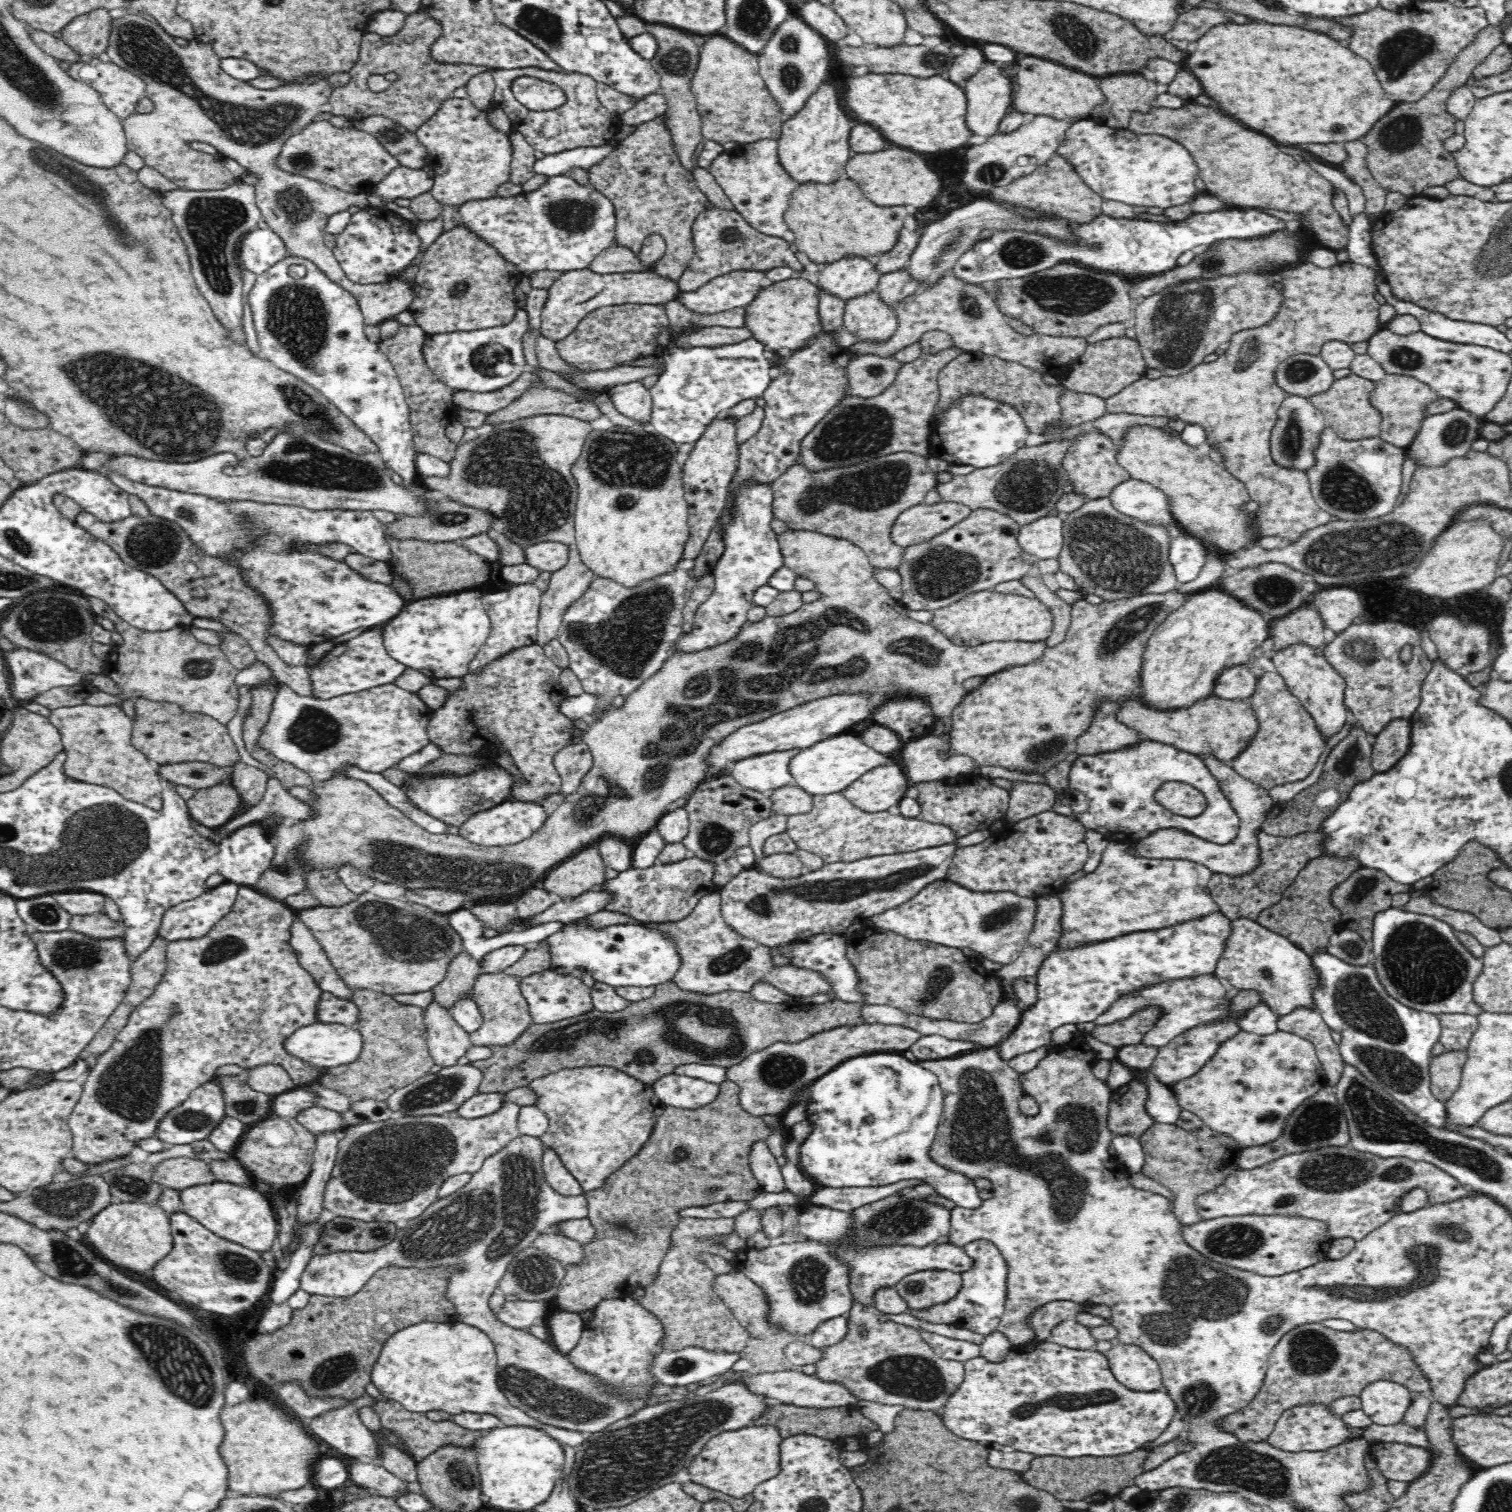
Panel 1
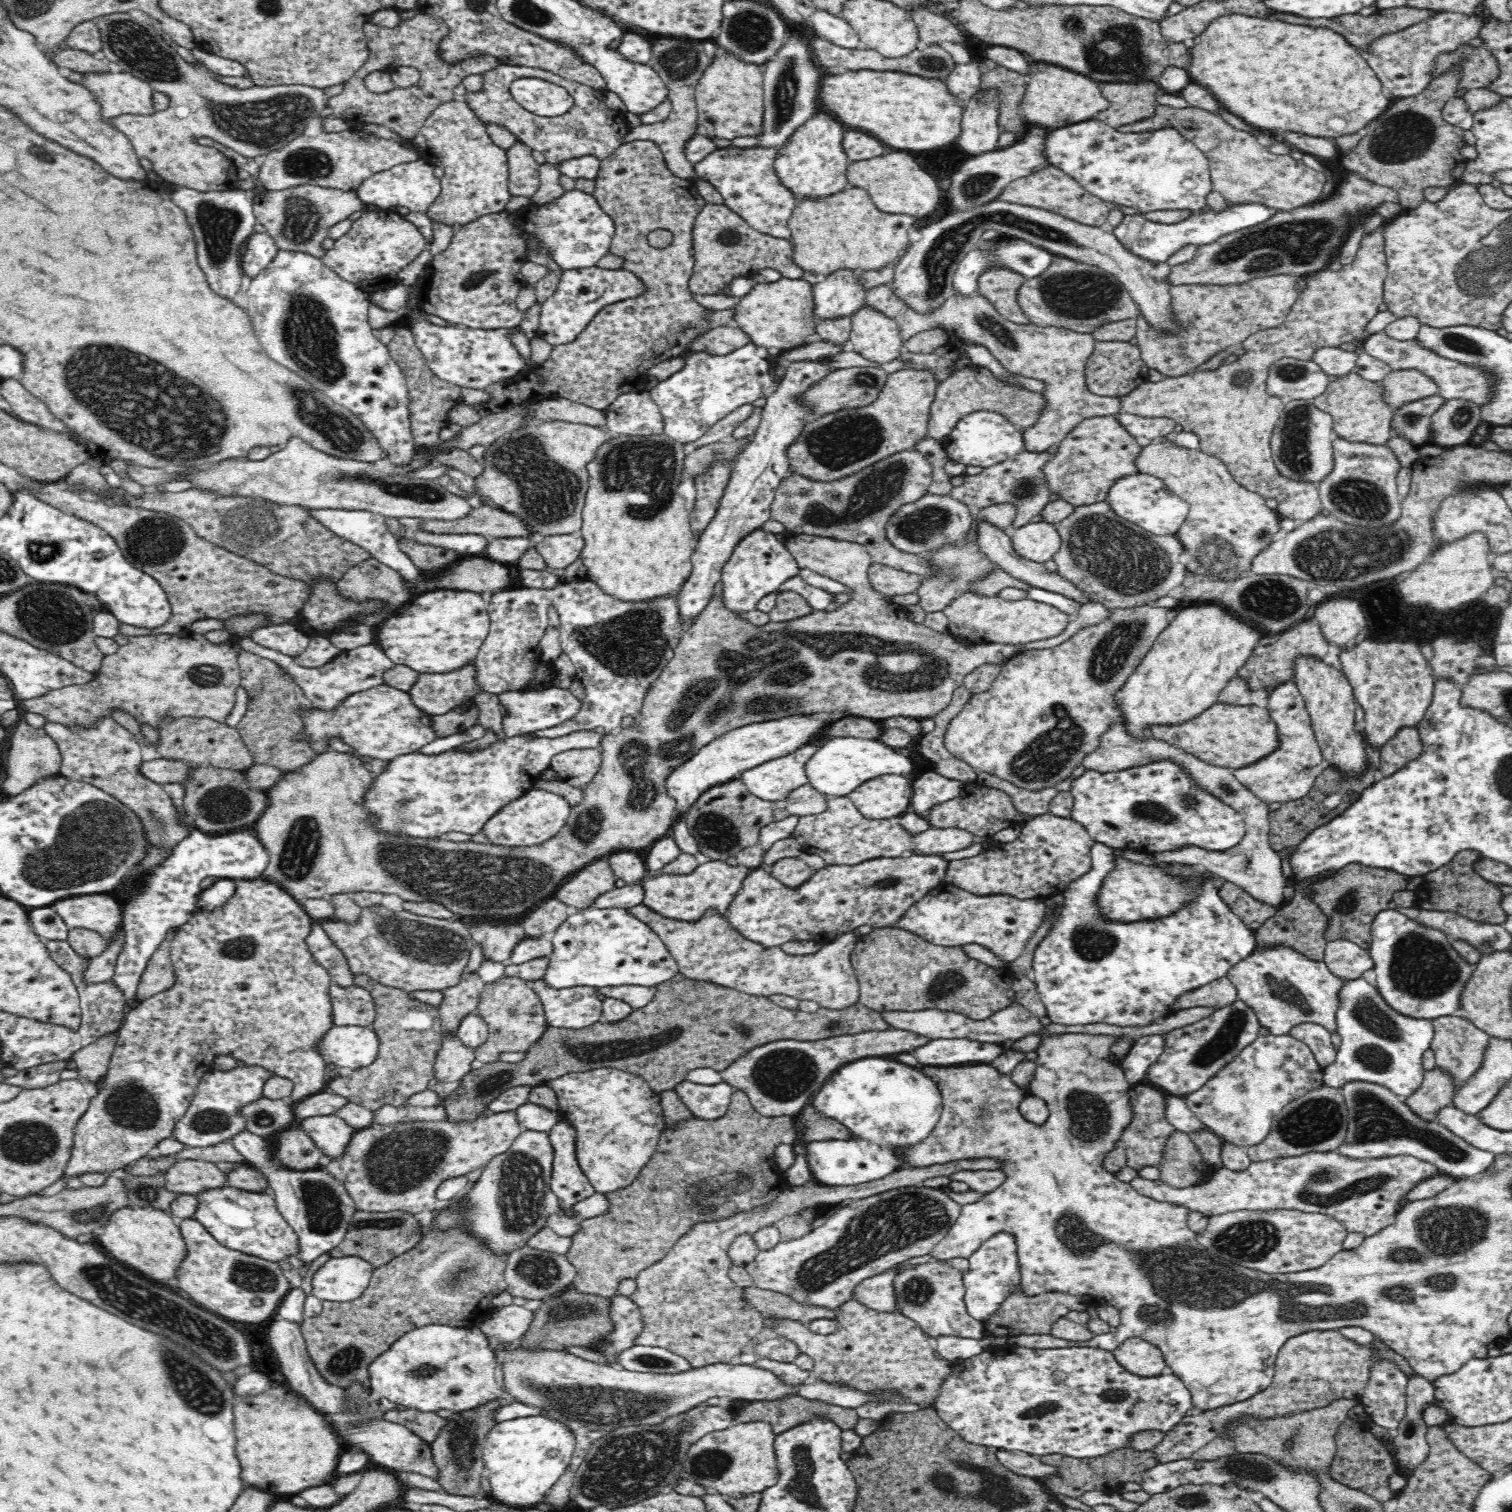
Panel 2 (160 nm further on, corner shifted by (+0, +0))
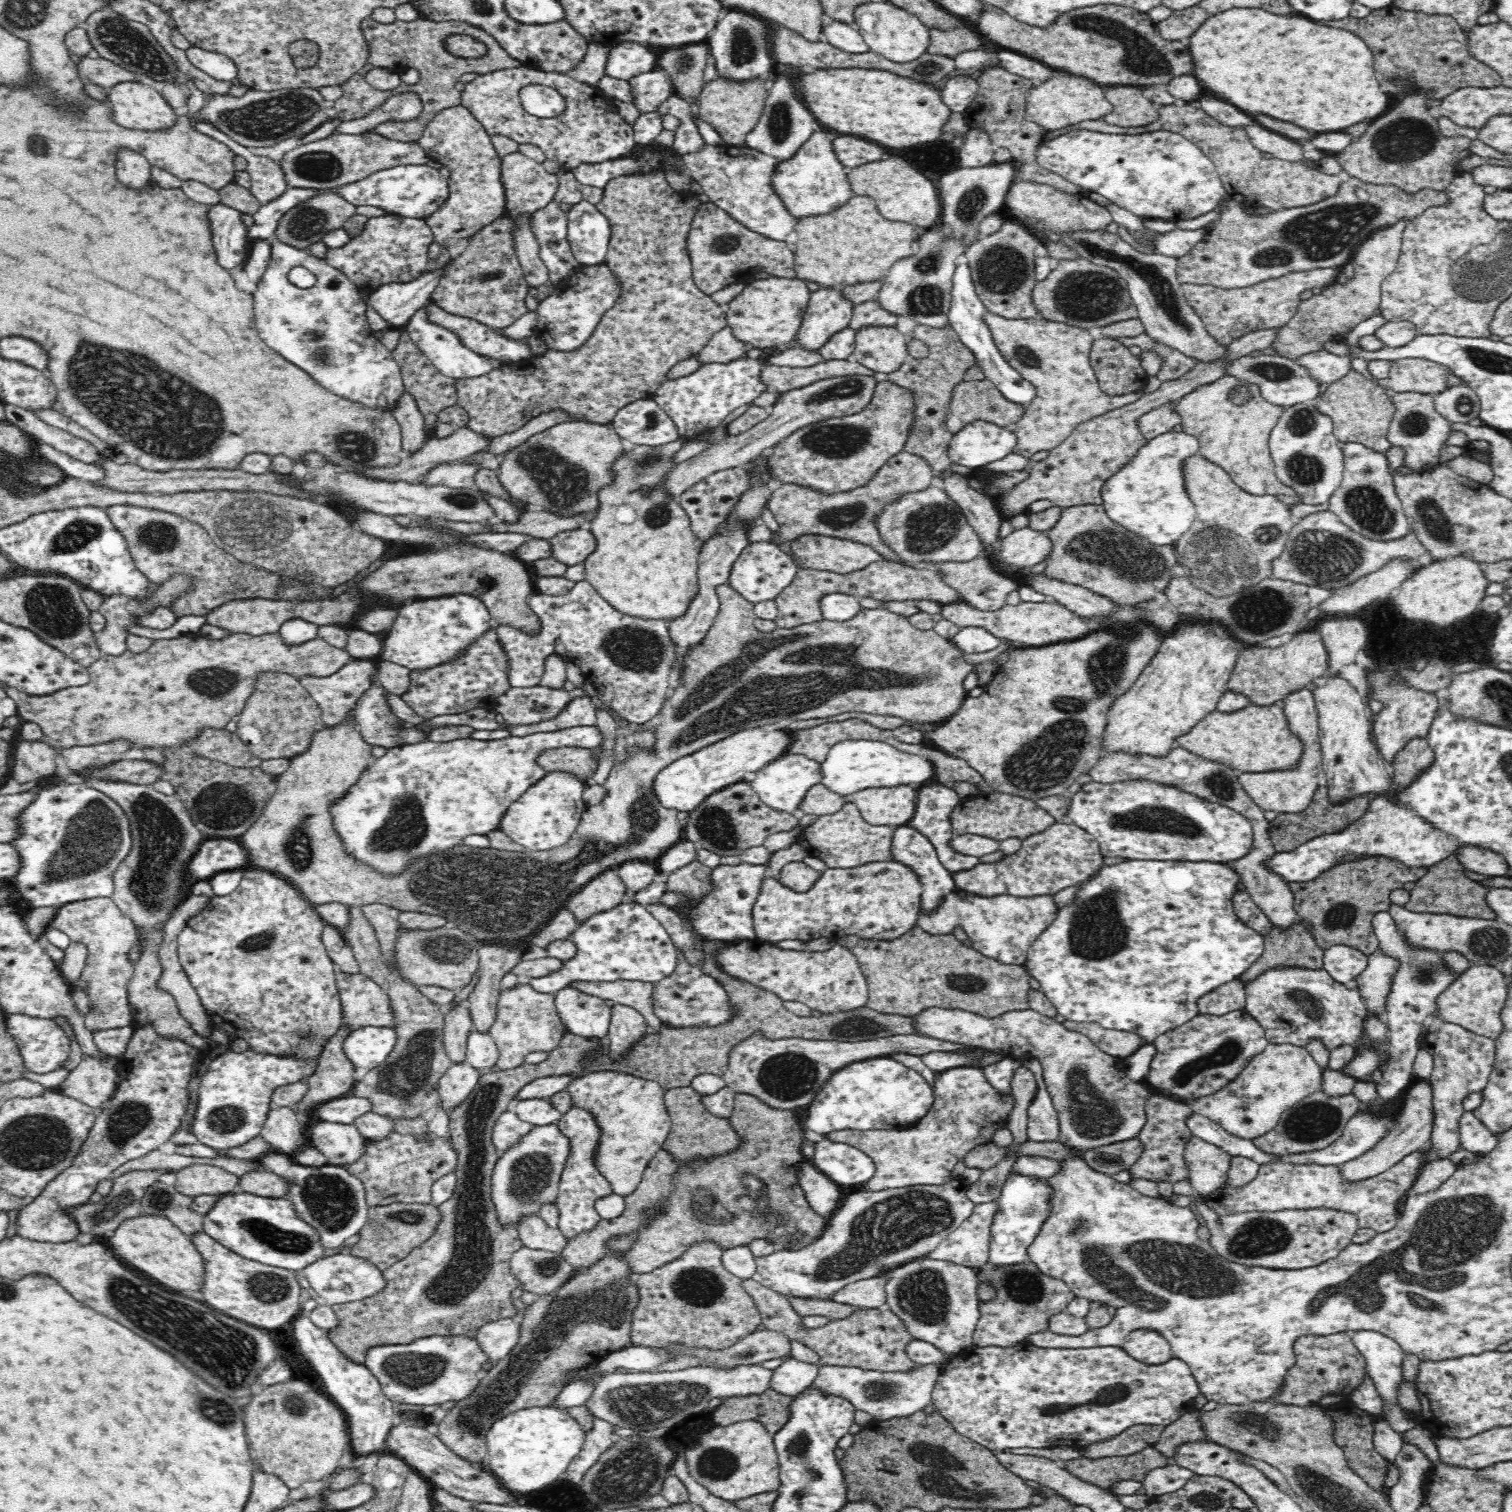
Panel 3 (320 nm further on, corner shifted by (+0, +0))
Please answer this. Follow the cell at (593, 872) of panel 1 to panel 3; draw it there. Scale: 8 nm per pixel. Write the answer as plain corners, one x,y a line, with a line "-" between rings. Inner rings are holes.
610,869
599,874
593,881
587,882
578,894
574,894
566,908
576,917
578,924
587,918
612,910
625,903
627,886
616,870

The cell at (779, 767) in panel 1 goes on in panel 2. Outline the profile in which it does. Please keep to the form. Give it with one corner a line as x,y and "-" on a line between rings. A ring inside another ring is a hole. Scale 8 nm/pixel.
814,744
802,745
792,754
746,770
741,774
741,782
752,796
762,801
784,802
800,786
809,784
806,764
816,751

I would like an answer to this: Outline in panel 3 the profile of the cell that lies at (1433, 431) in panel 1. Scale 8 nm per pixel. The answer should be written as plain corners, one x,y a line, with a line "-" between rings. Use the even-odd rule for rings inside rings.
1466,383
1447,386
1446,390
1432,395
1437,412
1451,424
1467,424
1479,418
1481,404
1479,396

